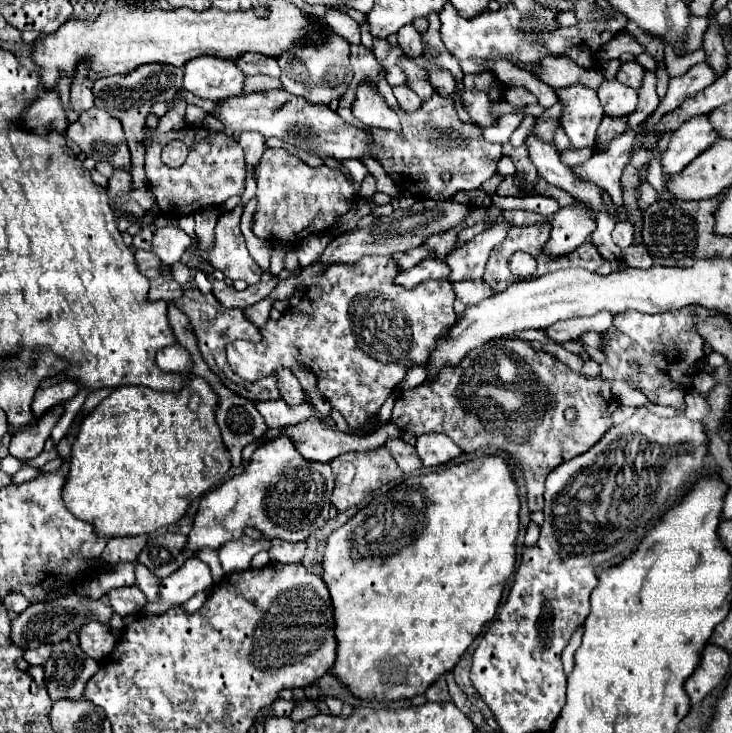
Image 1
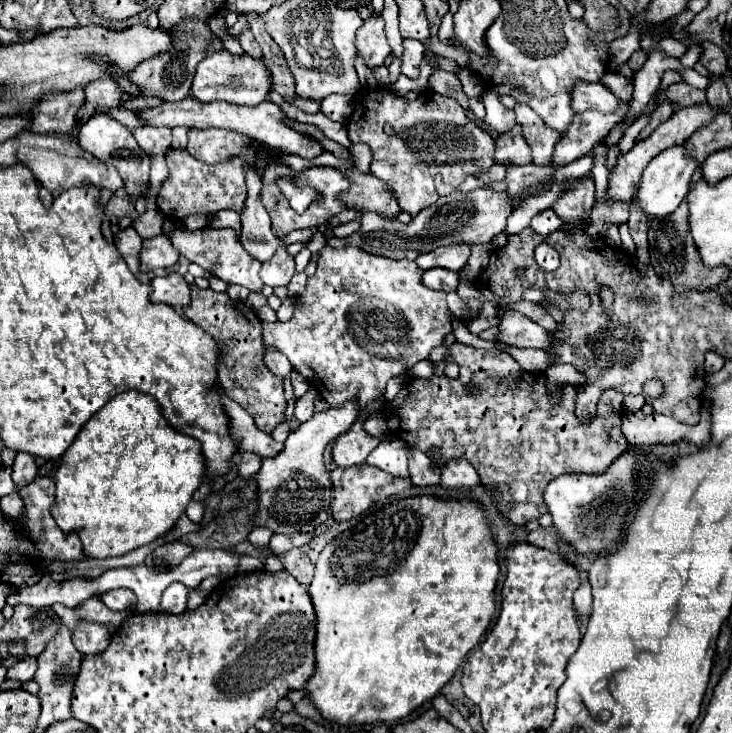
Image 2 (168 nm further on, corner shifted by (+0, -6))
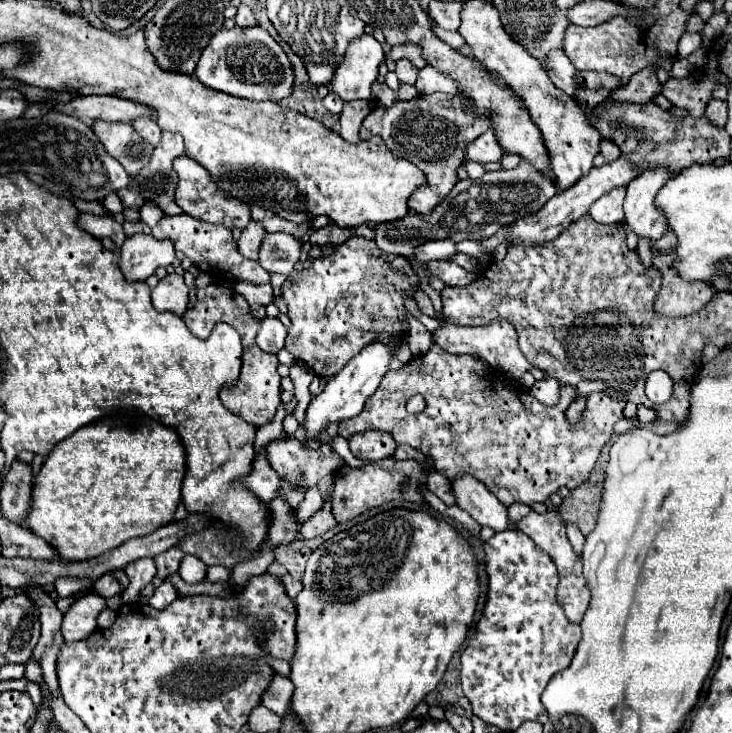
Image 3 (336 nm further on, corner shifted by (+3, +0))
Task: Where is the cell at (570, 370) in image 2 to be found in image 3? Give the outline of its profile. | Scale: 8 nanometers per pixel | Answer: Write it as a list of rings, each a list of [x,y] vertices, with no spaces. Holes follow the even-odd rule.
[[[547,376],[547,380],[535,382],[535,386],[529,390],[529,394],[547,406],[553,406],[559,400],[559,382],[555,382],[555,378]]]

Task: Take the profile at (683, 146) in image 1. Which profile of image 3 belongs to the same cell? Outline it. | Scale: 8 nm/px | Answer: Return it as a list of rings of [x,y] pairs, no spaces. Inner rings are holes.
[[[655,168],[641,172],[629,186],[625,196],[625,222],[637,234],[637,238],[647,238],[651,242],[659,240],[667,232],[667,222],[659,210],[655,210],[655,194],[671,178],[669,170]]]

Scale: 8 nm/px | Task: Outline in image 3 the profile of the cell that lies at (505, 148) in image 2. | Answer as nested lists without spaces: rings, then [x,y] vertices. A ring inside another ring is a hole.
[[[487,130],[485,134],[481,134],[473,142],[469,142],[467,150],[465,150],[465,160],[473,160],[473,162],[481,162],[481,164],[499,162],[501,156],[503,156],[503,150],[499,148],[493,130]]]

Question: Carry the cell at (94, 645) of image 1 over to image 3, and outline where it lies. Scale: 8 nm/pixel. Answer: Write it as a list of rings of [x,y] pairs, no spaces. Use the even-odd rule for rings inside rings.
[[[85,594],[85,596],[81,596],[69,608],[69,612],[63,616],[61,634],[63,634],[65,642],[83,640],[83,638],[91,636],[93,630],[97,628],[97,614],[103,608],[107,608],[103,596],[99,596],[99,594]]]

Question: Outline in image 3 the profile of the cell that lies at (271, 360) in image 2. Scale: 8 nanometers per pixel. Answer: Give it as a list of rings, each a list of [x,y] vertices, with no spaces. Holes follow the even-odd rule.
[[[265,316],[261,320],[261,328],[259,328],[259,334],[257,334],[257,344],[259,344],[261,350],[277,354],[285,346],[285,334],[287,334],[287,328],[281,324],[279,318]]]

